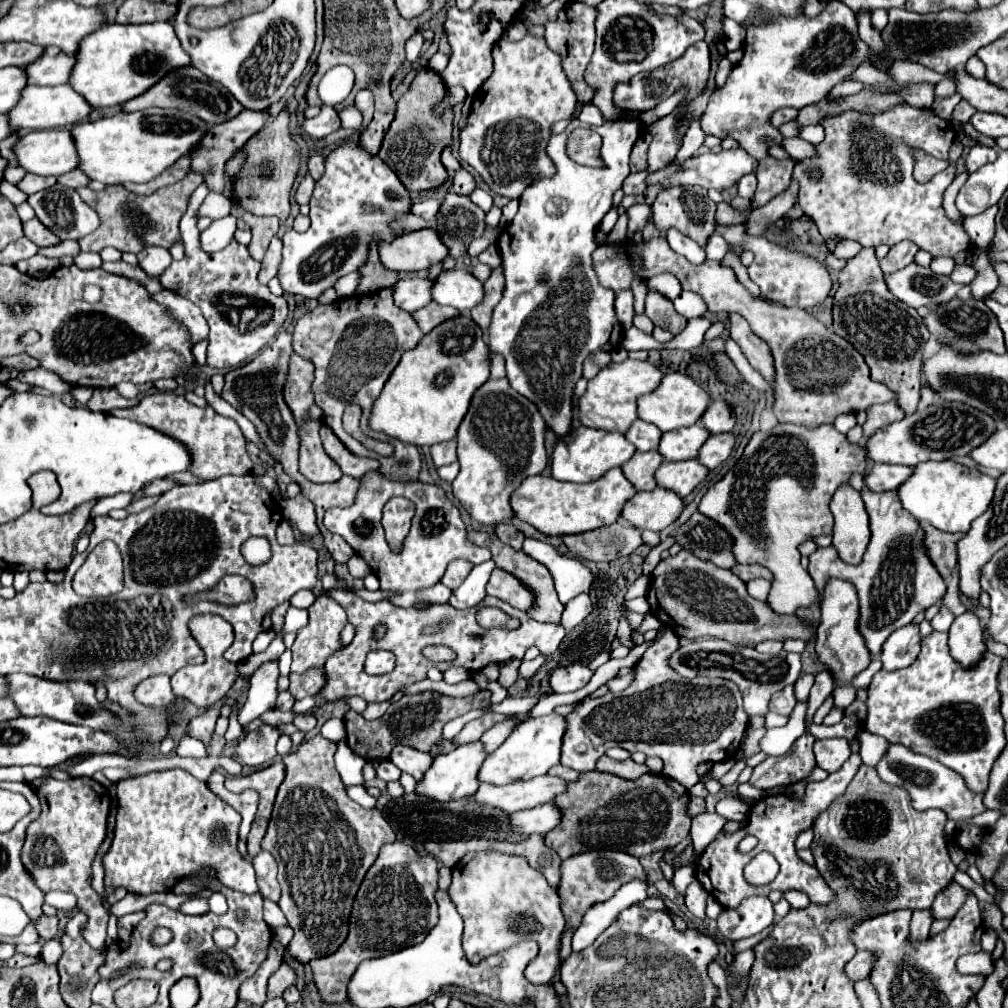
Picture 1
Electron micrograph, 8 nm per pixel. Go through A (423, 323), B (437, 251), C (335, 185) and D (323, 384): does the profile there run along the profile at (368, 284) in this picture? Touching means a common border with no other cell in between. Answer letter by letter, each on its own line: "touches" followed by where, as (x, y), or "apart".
A: apart
B: touches (382, 262)
C: touches (367, 254)
D: touches (374, 291)

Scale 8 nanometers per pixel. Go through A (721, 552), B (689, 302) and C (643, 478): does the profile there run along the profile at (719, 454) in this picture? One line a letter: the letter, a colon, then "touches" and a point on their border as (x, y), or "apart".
A: apart
B: apart
C: apart

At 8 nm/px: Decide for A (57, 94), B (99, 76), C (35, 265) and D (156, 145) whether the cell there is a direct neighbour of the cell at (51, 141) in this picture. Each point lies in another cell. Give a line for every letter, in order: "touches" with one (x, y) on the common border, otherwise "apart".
A: touches (45, 128)
B: apart
C: apart
D: touches (75, 147)

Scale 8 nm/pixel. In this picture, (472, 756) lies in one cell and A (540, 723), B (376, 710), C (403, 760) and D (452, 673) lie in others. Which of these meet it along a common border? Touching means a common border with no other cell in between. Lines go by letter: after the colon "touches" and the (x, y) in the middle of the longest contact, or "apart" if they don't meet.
A: touches (478, 769)
B: apart
C: touches (425, 770)
D: apart

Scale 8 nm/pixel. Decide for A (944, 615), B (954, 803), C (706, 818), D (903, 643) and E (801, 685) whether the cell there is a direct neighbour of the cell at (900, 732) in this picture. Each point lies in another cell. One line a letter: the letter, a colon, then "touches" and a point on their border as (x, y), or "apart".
A: touches (941, 631)
B: touches (941, 763)
C: apart
D: touches (909, 664)
E: apart

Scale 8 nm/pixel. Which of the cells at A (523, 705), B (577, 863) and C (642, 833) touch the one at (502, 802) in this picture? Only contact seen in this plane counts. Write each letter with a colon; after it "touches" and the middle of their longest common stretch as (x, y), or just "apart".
A: apart
B: apart
C: touches (559, 793)

